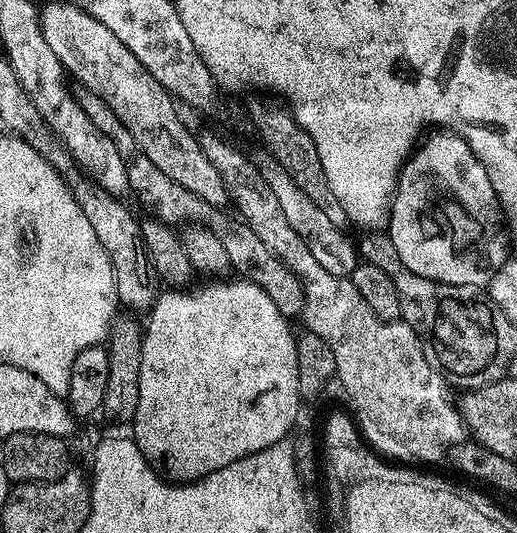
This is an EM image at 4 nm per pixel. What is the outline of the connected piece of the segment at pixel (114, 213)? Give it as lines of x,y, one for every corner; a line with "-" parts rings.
57,146
53,156
51,155
51,163
58,172
64,175
65,182
68,184
75,202
79,202
79,210
83,210
83,214
87,214
87,222
91,222
91,226
95,230
95,238
99,238
99,246
103,246
103,250
107,250
117,287
118,301
124,307
126,304
129,307
126,309
129,310
137,310
133,308
148,309
157,299
159,288
155,283
153,269
149,267
149,259
143,246
138,217
135,218
129,213
129,208
124,204
126,202
124,199
115,197
107,190
103,190
103,186
96,184
90,176
85,175
80,168
76,167
73,157
65,151
64,147

